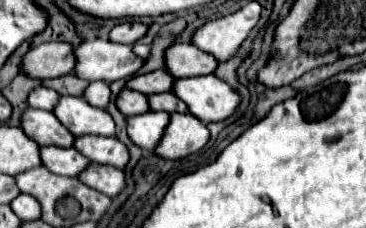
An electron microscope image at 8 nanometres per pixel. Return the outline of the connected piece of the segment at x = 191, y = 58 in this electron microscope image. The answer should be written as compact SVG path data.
M174 44L166 50L166 66L174 78L192 78L214 74L218 60L194 44Z

